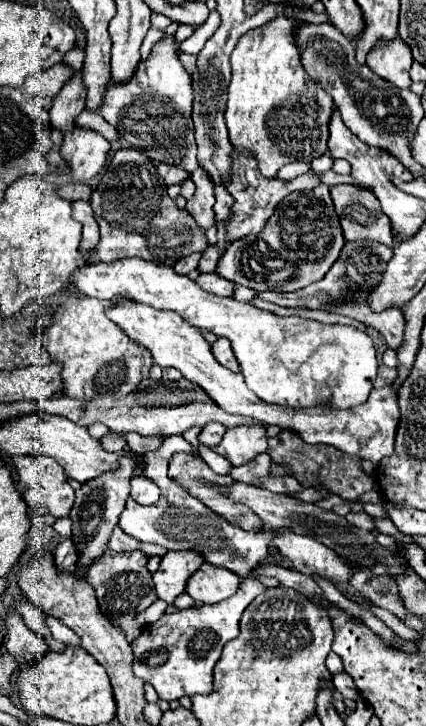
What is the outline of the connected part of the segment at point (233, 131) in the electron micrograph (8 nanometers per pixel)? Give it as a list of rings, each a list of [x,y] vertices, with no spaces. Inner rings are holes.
[[[278,17],[244,37],[240,37],[236,49],[232,51],[232,81],[228,87],[228,107],[226,125],[230,131],[230,143],[236,151],[248,151],[258,161],[258,169],[264,177],[276,177],[278,169],[292,161],[312,161],[328,151],[328,121],[332,115],[332,97],[324,93],[300,65],[300,51],[292,45],[292,27],[300,23],[296,19]]]

